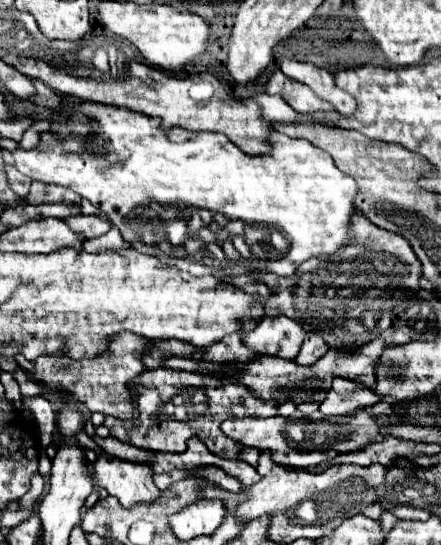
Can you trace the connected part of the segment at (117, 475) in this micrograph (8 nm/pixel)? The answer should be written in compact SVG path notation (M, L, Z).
M99 456L93 472L97 486L119 498L123 508L151 504L151 500L161 496L161 490L153 482L153 470L145 464L133 464L115 456Z

